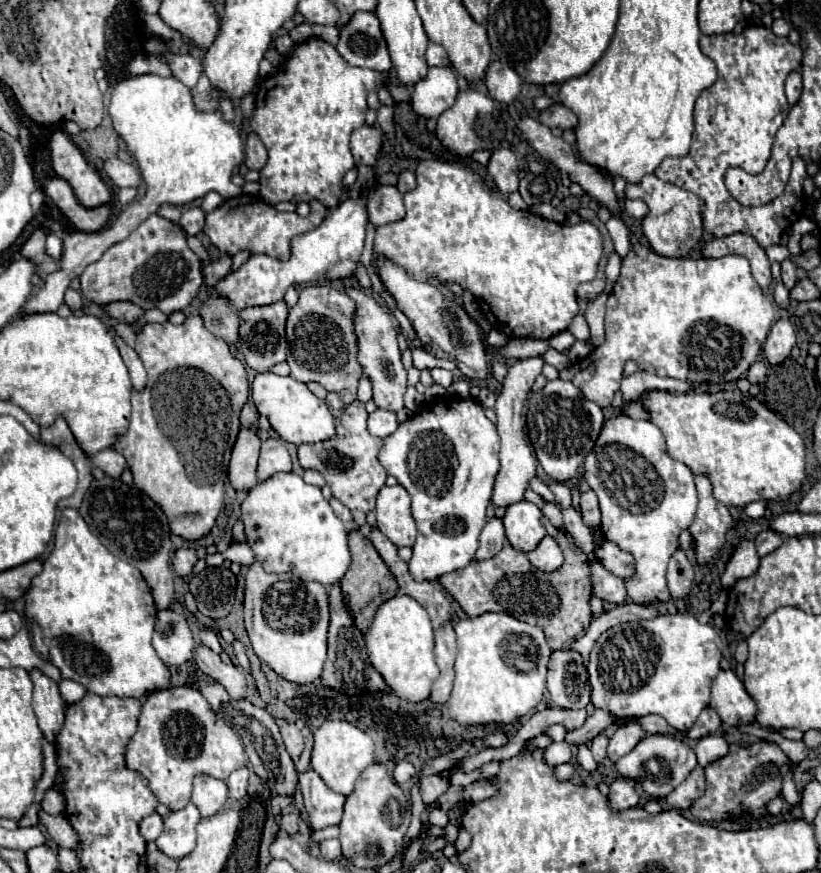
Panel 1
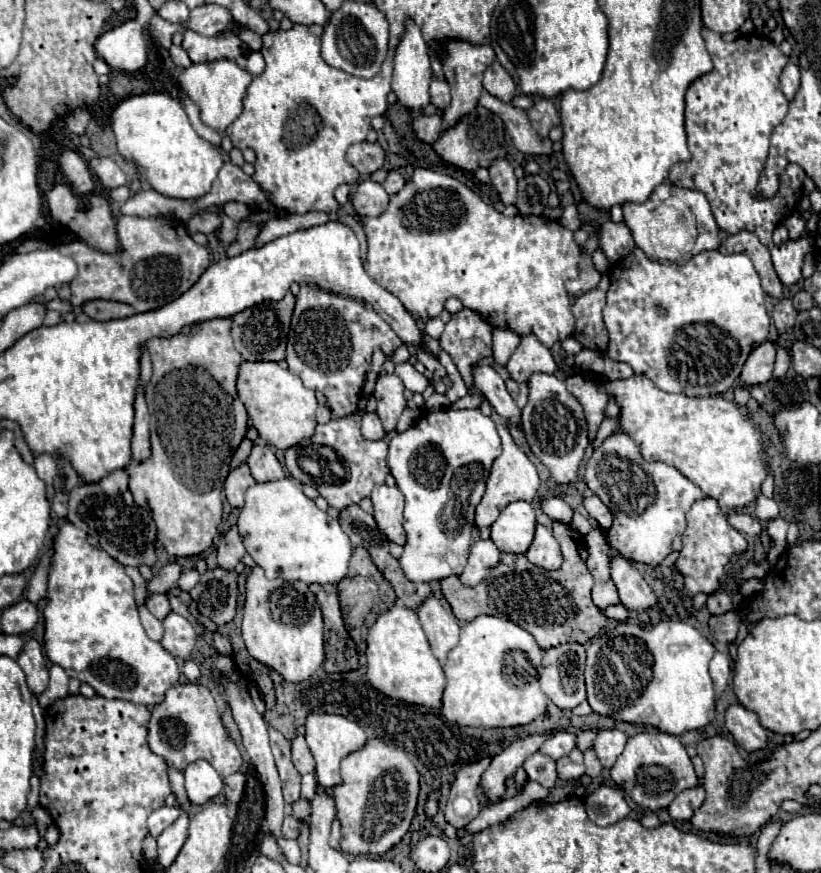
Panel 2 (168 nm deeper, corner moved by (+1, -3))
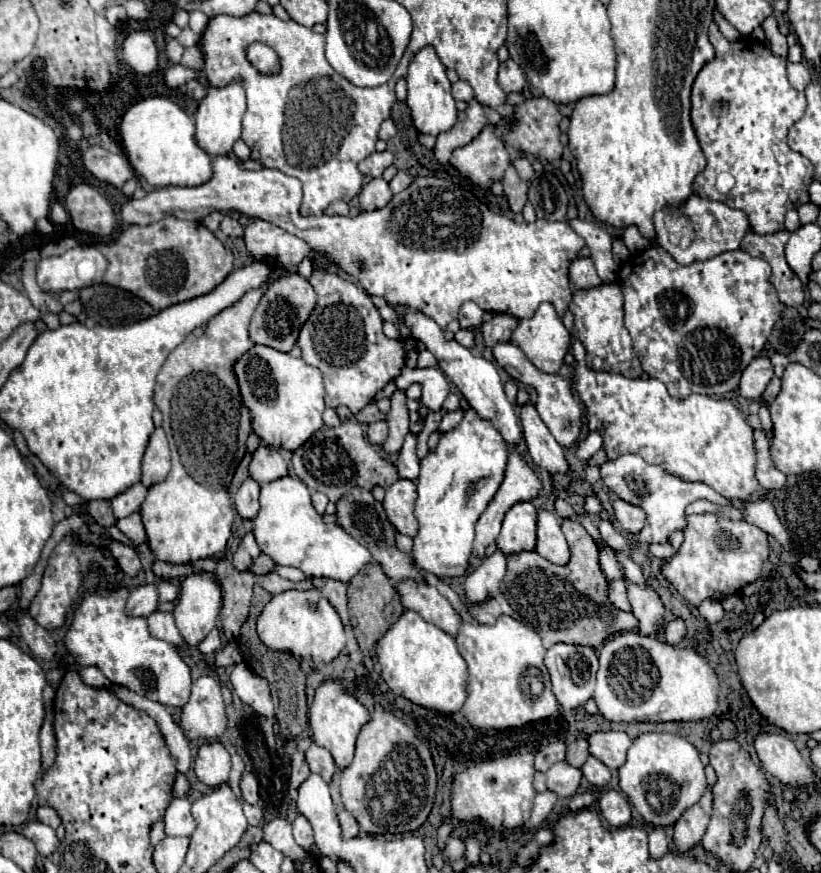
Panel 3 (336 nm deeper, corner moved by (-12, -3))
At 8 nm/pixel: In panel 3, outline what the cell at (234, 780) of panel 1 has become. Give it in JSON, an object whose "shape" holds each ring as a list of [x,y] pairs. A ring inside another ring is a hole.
{"shape":[[[244,772],[242,780],[240,780],[240,790],[242,790],[242,798],[248,804],[260,804],[260,796],[258,796],[258,780],[252,772]]]}

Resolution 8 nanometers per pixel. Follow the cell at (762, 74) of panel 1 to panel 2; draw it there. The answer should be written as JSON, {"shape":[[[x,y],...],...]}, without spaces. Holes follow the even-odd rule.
{"shape":[[[703,28],[701,36],[715,68],[697,78],[687,90],[685,126],[691,160],[675,164],[669,170],[669,182],[703,192],[713,208],[713,216],[721,232],[737,234],[741,230],[749,230],[759,236],[761,244],[773,248],[771,234],[775,226],[797,212],[805,178],[805,172],[799,166],[787,166],[785,180],[781,180],[781,188],[775,198],[753,198],[763,162],[767,158],[769,136],[789,110],[789,100],[779,88],[779,76],[787,66],[789,56],[785,56],[775,42],[763,36],[749,34],[729,44],[721,38],[721,34],[709,28]]]}

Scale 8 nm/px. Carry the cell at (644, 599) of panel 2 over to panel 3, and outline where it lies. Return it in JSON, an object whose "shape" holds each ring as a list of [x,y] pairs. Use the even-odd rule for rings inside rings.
{"shape":[[[628,584],[628,600],[632,614],[638,618],[638,630],[644,636],[658,636],[664,628],[664,606],[658,594],[648,586]]]}

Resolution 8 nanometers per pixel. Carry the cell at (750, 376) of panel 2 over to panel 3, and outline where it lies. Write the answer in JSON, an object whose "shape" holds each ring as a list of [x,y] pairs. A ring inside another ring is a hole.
{"shape":[[[754,358],[746,372],[742,372],[742,378],[740,378],[740,384],[738,384],[738,390],[740,390],[740,396],[746,398],[746,400],[760,400],[762,392],[766,390],[770,378],[774,376],[772,372],[772,364],[768,358]]]}

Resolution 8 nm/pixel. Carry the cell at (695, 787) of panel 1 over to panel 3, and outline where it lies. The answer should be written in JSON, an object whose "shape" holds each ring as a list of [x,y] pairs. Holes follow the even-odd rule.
{"shape":[[[704,792],[700,802],[690,806],[674,826],[674,850],[684,854],[700,844],[712,816],[712,794]]]}

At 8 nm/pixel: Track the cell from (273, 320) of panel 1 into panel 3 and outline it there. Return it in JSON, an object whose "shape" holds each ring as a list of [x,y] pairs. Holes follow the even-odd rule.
{"shape":[[[288,274],[288,276],[274,280],[268,286],[268,290],[264,292],[264,296],[262,296],[254,316],[252,316],[250,340],[254,344],[272,346],[280,352],[290,352],[298,340],[300,328],[308,320],[314,306],[316,306],[316,292],[314,292],[312,284],[306,278],[302,278],[300,274]]]}

